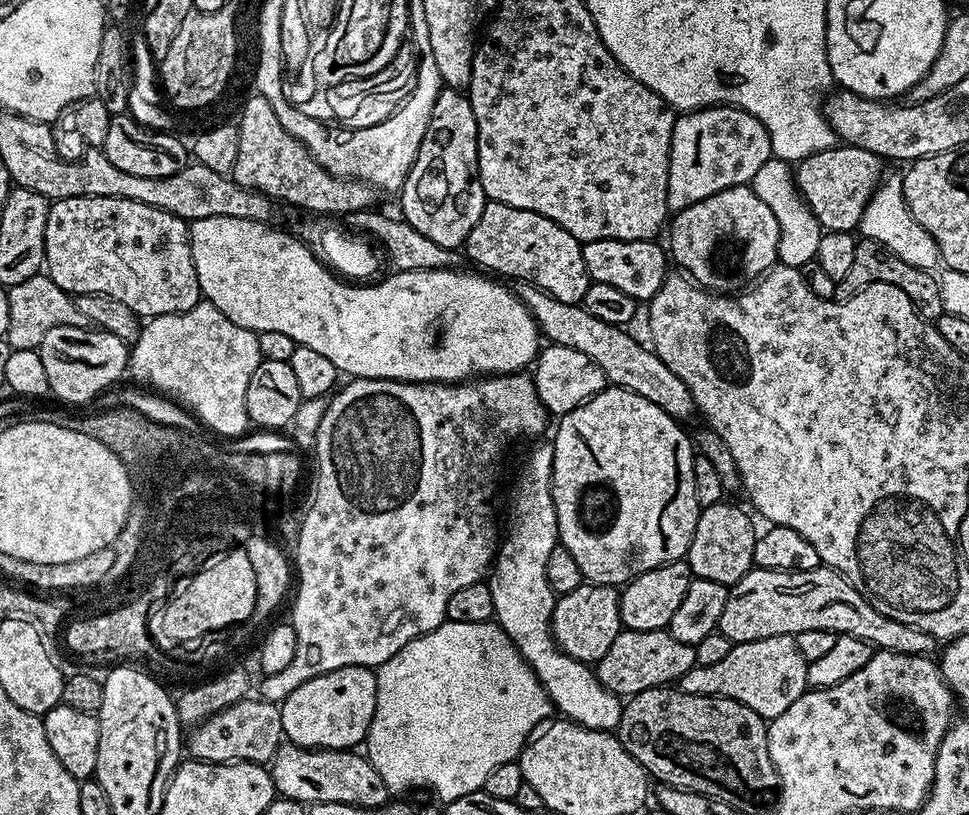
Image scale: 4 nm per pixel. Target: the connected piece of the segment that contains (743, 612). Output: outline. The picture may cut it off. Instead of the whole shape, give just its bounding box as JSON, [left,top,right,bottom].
[719,566,934,656]

